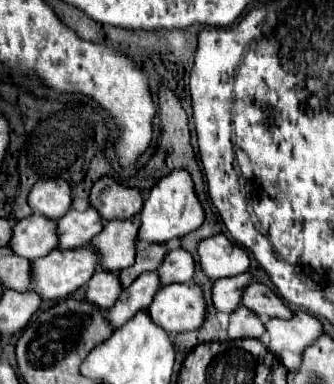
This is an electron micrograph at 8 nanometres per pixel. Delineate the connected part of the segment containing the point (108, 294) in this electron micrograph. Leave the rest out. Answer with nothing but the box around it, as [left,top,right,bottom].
[86,269,122,309]

